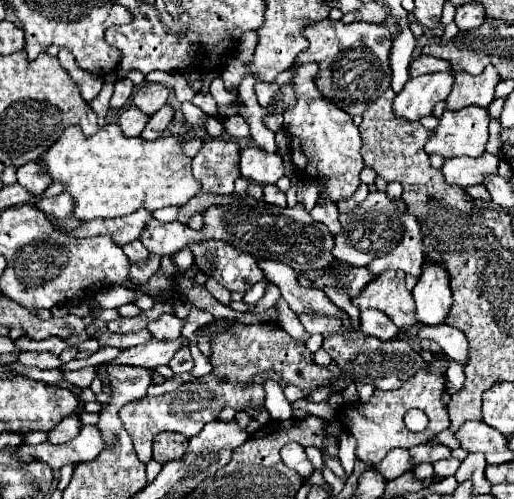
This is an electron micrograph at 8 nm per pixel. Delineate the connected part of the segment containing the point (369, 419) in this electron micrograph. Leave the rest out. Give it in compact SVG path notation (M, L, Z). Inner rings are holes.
M436 359L436 363L430 363L426 371L418 371L418 375L410 377L400 389L396 389L396 391L378 391L376 389L372 399L366 405L352 403L352 405L340 409L340 413L344 415L344 423L346 423L348 431L358 441L356 453L362 461L368 461L370 465L378 465L388 455L388 451L392 451L396 447L410 449L410 447L420 445L426 439L430 439L436 433L450 427L448 411L442 407L442 401L440 401L440 395L444 393L444 379L442 379L444 373L446 373L446 363ZM412 407L422 409L430 419L428 427L422 433L412 433L404 425L404 413Z

